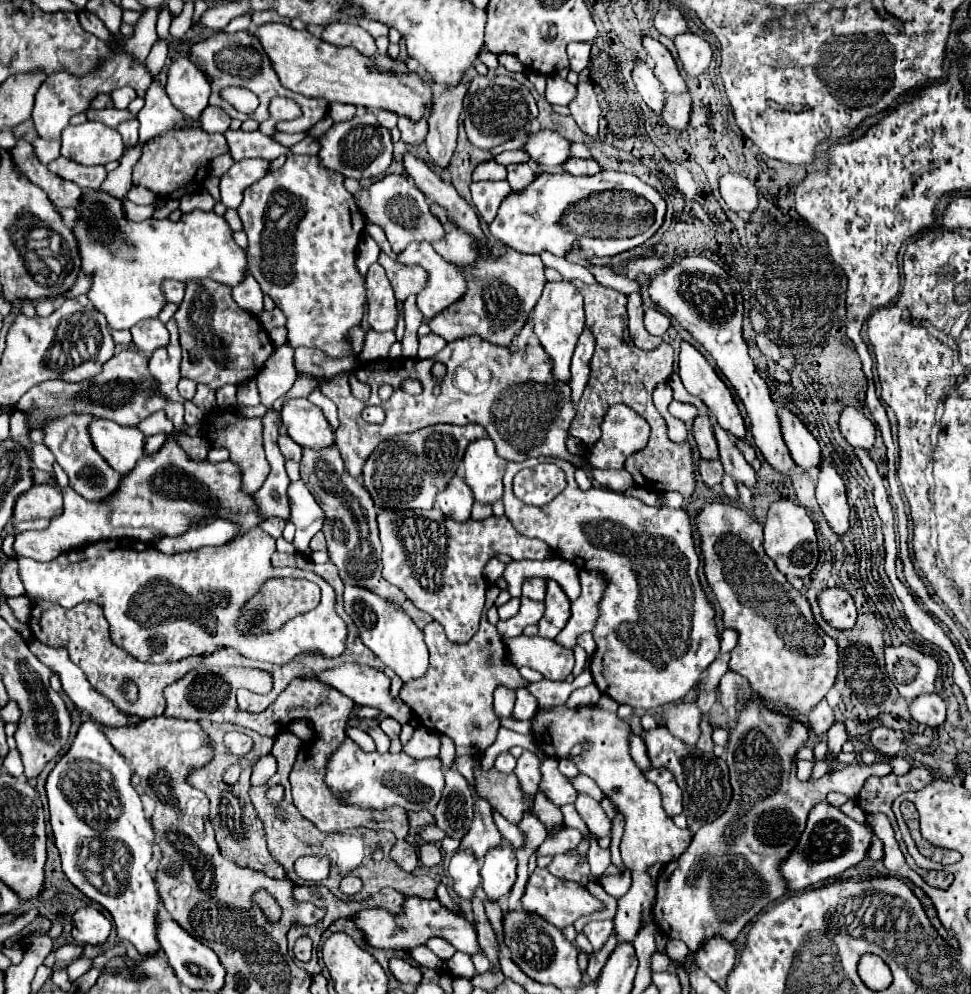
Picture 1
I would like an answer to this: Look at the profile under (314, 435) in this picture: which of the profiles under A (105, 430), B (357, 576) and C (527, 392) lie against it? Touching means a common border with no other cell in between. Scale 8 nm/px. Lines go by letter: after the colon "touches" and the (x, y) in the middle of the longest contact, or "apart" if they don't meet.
A: apart
B: touches (318, 449)
C: touches (335, 436)

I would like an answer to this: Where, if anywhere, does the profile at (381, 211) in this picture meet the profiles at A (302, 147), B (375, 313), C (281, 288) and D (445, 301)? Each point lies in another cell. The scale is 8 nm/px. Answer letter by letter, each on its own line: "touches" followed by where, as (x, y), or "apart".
A: apart
B: apart
C: touches (359, 209)
D: touches (414, 241)

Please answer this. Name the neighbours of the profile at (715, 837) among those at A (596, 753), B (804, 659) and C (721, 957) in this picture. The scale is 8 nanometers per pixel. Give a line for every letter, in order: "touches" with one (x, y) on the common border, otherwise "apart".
A: touches (682, 852)
B: touches (778, 710)
C: touches (707, 941)

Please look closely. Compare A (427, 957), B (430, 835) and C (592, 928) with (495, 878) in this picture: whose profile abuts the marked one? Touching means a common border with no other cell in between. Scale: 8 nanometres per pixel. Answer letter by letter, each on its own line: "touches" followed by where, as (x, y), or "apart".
A: apart
B: apart
C: apart

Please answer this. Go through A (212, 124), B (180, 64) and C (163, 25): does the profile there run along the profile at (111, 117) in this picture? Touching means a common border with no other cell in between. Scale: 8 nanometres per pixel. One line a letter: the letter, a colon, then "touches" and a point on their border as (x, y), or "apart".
A: apart
B: apart
C: apart

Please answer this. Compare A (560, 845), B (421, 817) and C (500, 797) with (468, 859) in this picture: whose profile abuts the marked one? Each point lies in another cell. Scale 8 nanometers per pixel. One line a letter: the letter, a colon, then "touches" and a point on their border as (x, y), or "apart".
A: apart
B: apart
C: apart

